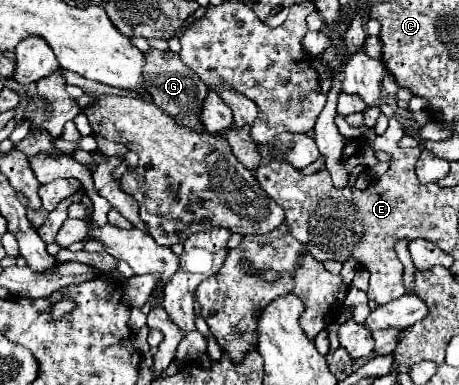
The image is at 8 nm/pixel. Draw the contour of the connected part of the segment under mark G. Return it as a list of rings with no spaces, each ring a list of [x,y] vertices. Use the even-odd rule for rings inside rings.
[[[149,50],[145,54],[147,64],[145,64],[145,88],[151,92],[153,102],[163,110],[169,112],[173,116],[173,120],[177,120],[177,124],[197,130],[197,132],[205,132],[205,128],[201,128],[201,104],[205,100],[205,94],[209,92],[209,88],[189,70],[189,66],[179,58],[179,54],[167,50]]]

